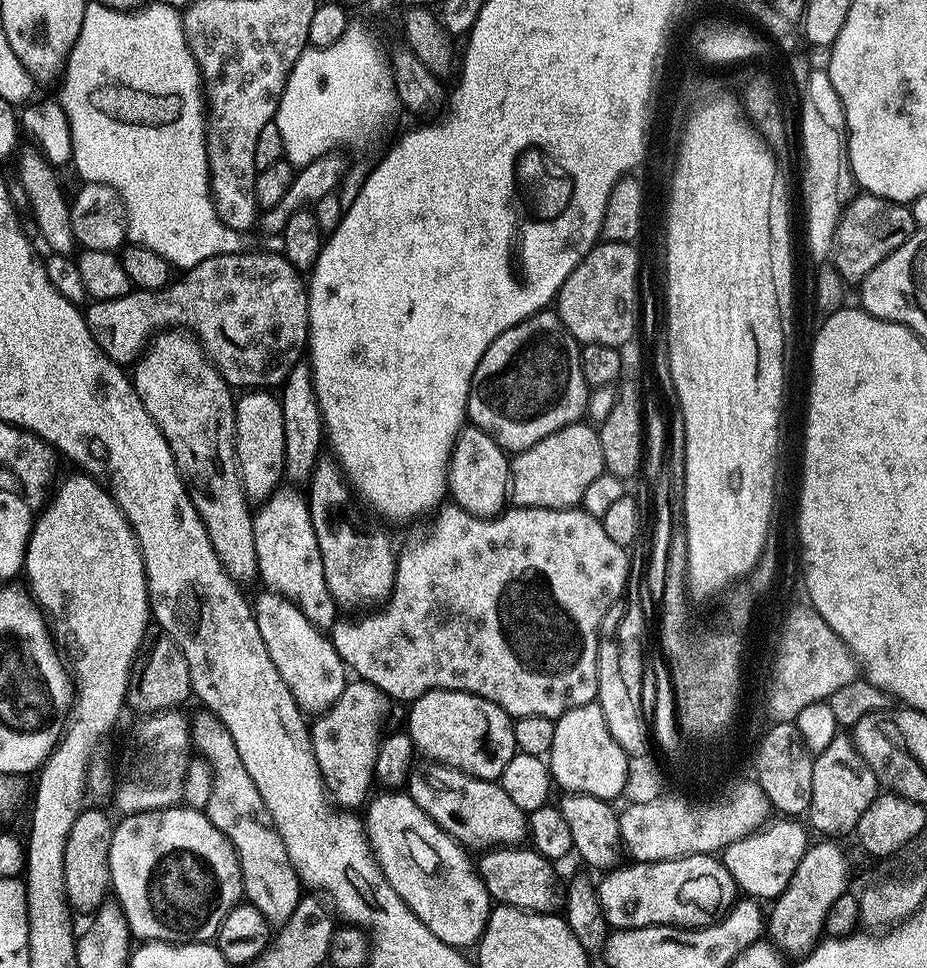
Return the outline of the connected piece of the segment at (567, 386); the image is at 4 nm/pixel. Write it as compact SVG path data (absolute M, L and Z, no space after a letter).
M541 310L527 316L522 322L507 328L490 346L474 370L474 378L468 395L467 419L494 438L500 447L515 454L542 442L550 434L585 419L588 410L589 387L582 374L581 345L572 337L570 330L552 310Z

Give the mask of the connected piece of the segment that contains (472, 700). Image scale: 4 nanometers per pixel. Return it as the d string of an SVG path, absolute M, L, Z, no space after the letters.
M439 688L411 701L406 731L413 749L425 761L445 764L468 776L499 781L506 762L516 755L513 717L494 702L469 692L448 692Z

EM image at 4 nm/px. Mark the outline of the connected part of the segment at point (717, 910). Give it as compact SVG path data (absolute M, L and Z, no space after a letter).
M715 855L679 856L677 860L659 860L642 864L629 863L629 868L617 866L607 873L604 881L599 881L598 895L600 911L605 921L613 929L645 928L651 924L670 924L677 928L705 928L721 914L728 911L738 899L736 883L724 869L723 863Z

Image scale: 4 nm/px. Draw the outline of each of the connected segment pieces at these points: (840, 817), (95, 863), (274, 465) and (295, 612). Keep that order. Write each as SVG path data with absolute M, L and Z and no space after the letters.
M837 736L832 740L830 746L826 748L826 750L817 753L815 759L812 762L812 769L814 770L814 778L810 781L810 806L808 807L806 813L806 820L809 825L813 824L814 827L817 828L818 831L821 832L821 837L824 838L840 838L836 836L844 836L847 834L855 833L856 827L858 826L858 818L862 818L862 814L866 814L866 806L870 806L870 802L874 802L878 795L878 785L876 782L876 775L874 774L874 770L870 770L870 766L866 766L866 762L862 759L857 753L855 747L852 745L852 741L849 737Z
M88 807L77 814L74 826L70 826L64 850L64 895L77 913L95 913L106 899L105 892L108 892L110 886L108 855L113 827L113 821L108 821L106 813Z
M248 390L244 397L235 401L236 406L236 466L240 470L240 484L249 501L264 502L281 487L284 475L284 415L279 399L268 390Z
M264 590L261 593L254 606L254 615L258 634L262 634L262 642L266 642L266 654L270 654L270 662L278 666L282 682L286 682L290 694L294 694L300 709L308 714L328 711L342 694L346 683L344 660L331 639L321 629L315 628L298 605L291 604L284 596L274 592Z

